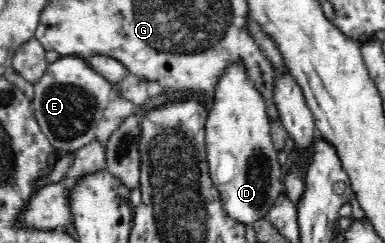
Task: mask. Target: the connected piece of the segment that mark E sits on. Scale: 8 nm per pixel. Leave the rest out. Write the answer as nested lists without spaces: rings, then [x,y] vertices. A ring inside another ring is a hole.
[[[78,54],[60,56],[49,64],[34,90],[34,118],[40,132],[59,154],[83,148],[96,139],[97,126],[115,97],[115,84],[97,73],[89,61]]]

